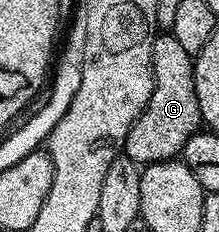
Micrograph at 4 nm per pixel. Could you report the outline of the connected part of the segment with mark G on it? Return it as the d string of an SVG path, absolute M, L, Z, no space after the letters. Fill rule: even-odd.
M169 32L169 42L165 42L165 58L161 58L161 62L165 62L165 74L153 74L153 106L145 105L149 114L153 114L153 146L145 146L145 166L149 165L149 150L157 154L158 162L178 157L191 134L202 125L198 97L195 96L193 56L184 51L179 40L173 42L173 37Z

